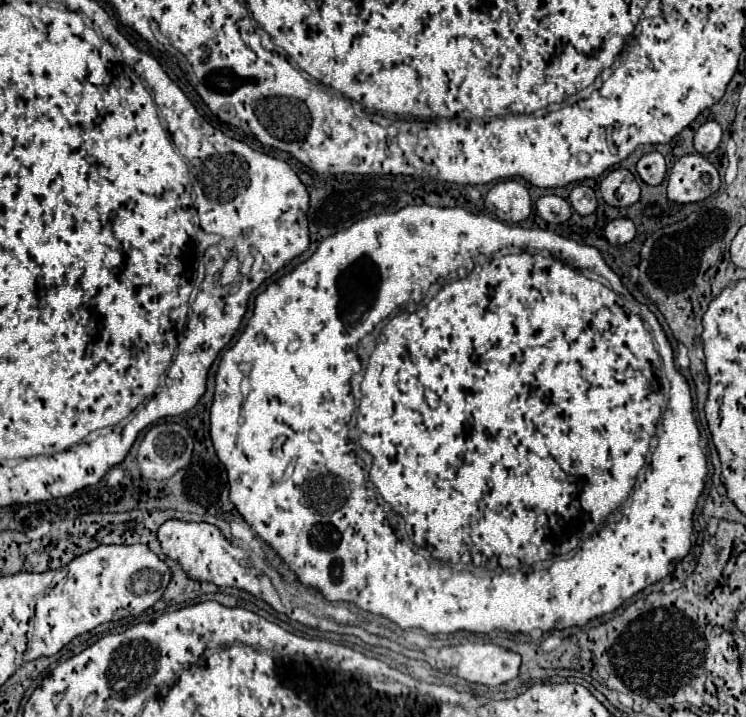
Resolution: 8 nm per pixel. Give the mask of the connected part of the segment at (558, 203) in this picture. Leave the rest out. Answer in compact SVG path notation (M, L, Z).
M544 195L538 199L536 203L536 211L538 215L548 221L548 223L564 223L570 219L572 215L572 207L566 199L558 197L558 195Z

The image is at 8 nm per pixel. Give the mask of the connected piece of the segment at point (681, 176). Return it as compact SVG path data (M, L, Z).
M700 153L680 157L668 177L668 199L696 203L714 195L720 187L718 169Z

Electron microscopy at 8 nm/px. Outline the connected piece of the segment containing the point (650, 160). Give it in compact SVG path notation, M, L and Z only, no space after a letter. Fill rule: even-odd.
M654 151L654 153L644 155L638 161L636 171L638 171L638 175L640 175L640 179L644 183L660 185L664 181L664 177L666 177L666 161L664 161L664 157L658 151Z

